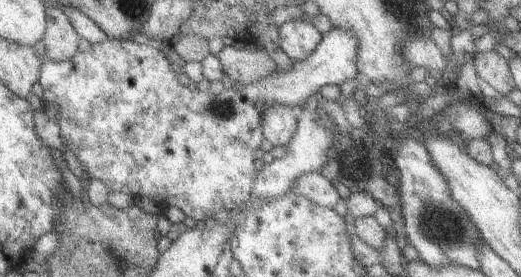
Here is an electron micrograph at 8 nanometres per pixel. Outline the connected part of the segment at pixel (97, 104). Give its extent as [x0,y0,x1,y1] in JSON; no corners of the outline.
[41,29,360,220]

